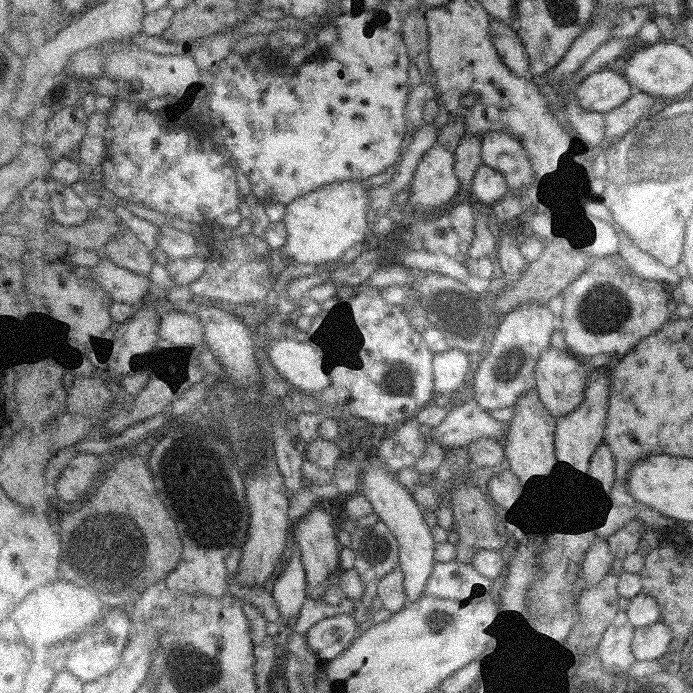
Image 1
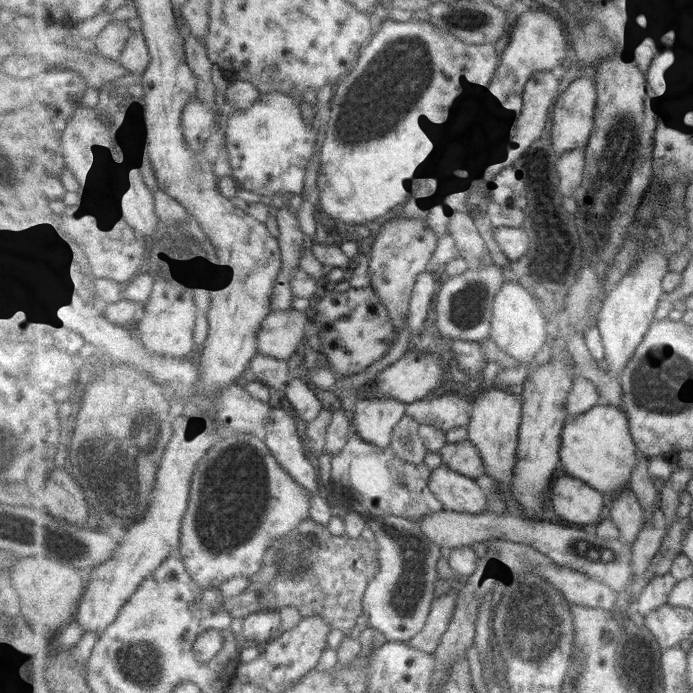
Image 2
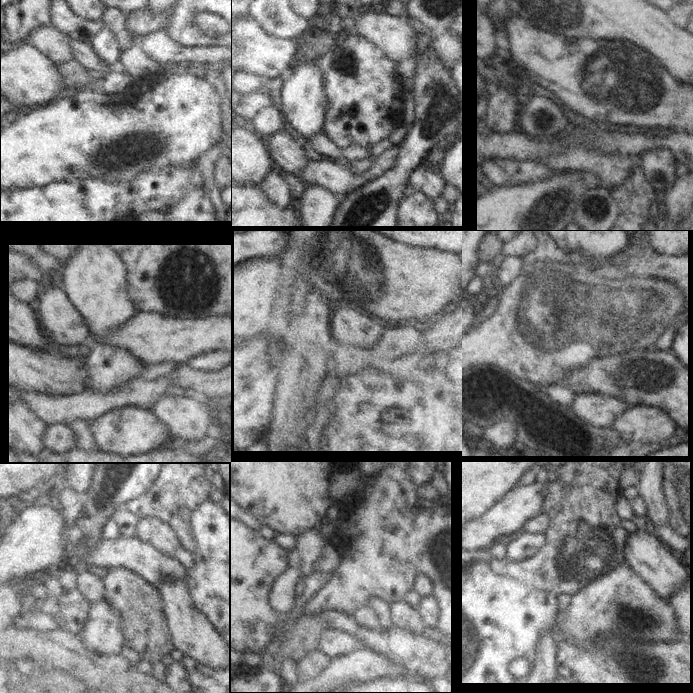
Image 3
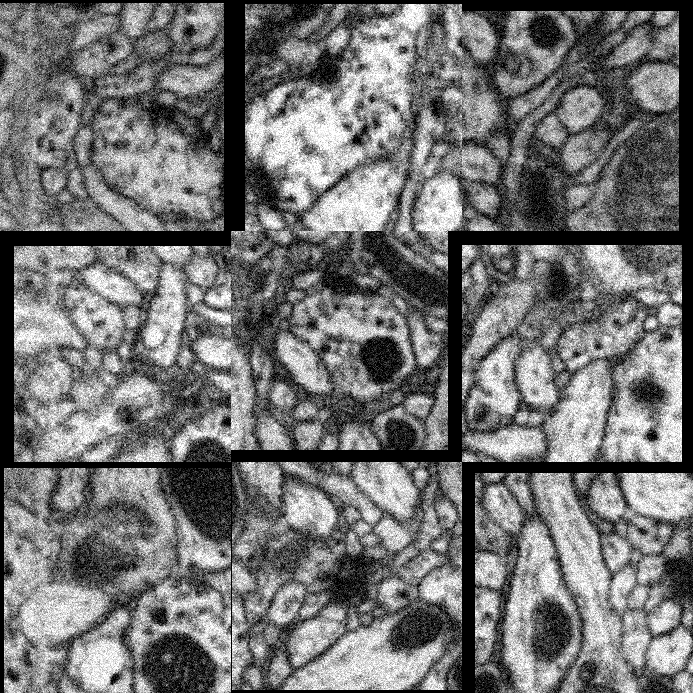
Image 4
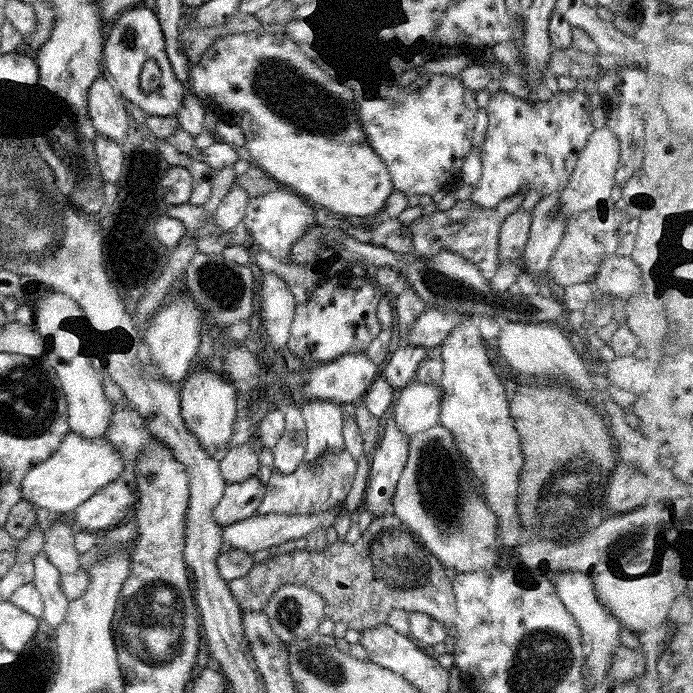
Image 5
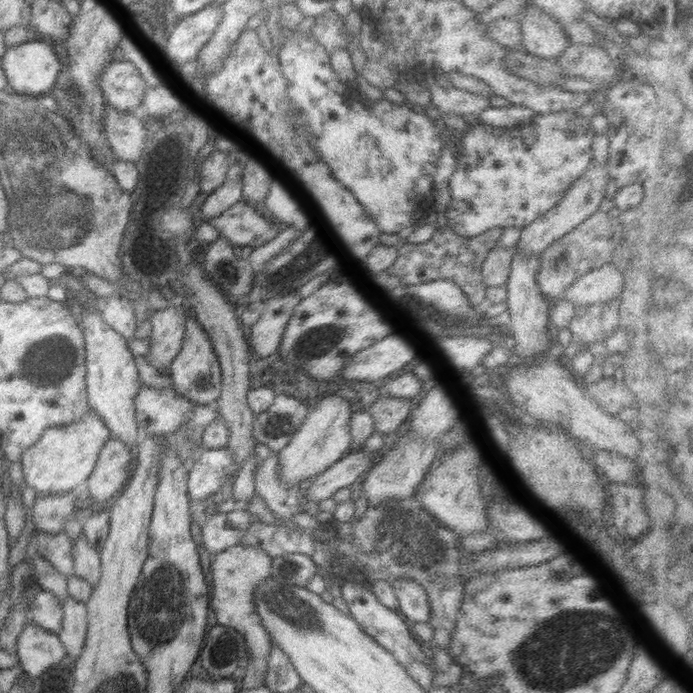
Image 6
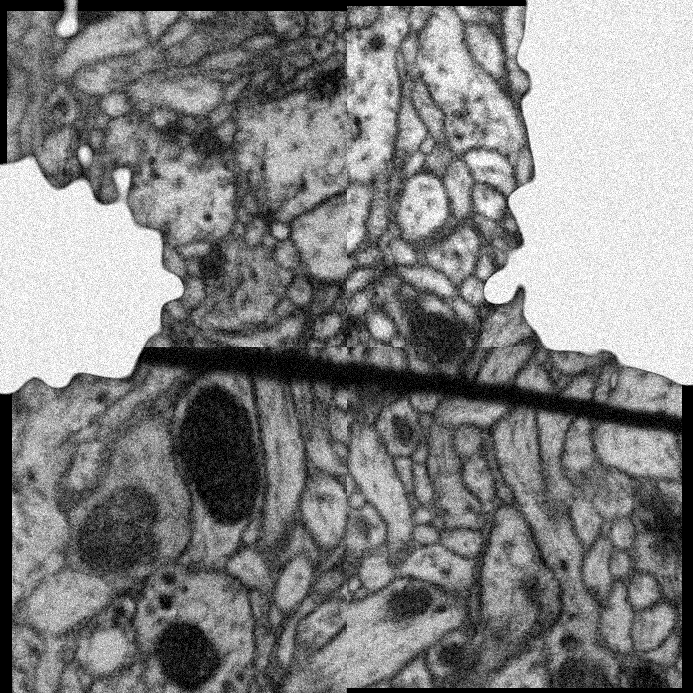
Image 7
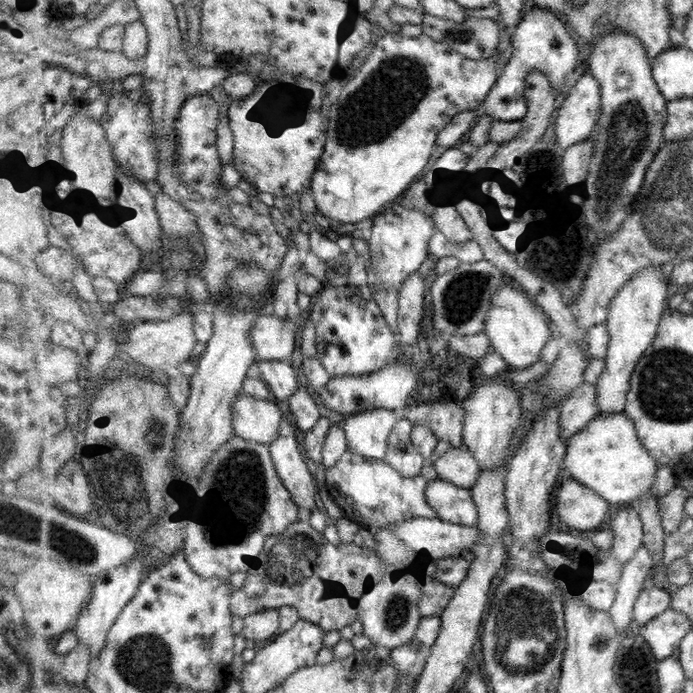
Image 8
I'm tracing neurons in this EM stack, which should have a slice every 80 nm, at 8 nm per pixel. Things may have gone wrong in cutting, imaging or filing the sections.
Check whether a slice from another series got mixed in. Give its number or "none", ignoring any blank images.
none

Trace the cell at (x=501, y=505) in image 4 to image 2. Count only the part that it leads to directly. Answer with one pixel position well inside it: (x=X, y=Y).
(x=456, y=492)

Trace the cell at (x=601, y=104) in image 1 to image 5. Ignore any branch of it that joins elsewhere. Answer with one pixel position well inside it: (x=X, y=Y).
(x=105, y=110)

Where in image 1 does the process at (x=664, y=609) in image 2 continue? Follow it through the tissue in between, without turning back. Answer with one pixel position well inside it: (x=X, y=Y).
(x=654, y=642)

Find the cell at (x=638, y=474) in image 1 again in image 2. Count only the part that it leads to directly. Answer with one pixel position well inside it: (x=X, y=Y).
(x=598, y=448)

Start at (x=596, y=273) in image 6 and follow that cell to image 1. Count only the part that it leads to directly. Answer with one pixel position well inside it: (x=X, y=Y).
(x=125, y=287)

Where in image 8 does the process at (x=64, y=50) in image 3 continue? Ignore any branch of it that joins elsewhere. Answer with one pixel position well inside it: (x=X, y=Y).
(x=448, y=219)

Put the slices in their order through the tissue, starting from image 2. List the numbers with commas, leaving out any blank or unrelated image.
2, 8, 5, 3, 6, 4, 7, 1

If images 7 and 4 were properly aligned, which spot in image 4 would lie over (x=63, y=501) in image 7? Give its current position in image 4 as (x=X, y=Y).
(x=55, y=517)

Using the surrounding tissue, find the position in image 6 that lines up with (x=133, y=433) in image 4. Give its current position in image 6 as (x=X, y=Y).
(x=559, y=438)

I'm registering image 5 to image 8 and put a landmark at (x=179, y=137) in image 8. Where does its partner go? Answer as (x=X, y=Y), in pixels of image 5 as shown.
(x=520, y=136)

